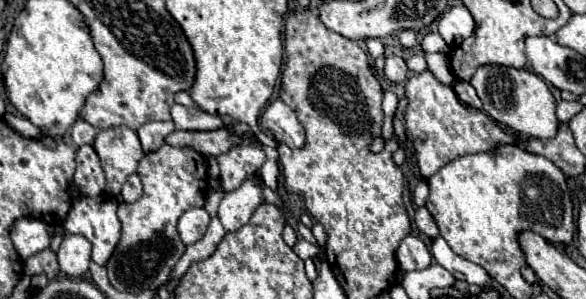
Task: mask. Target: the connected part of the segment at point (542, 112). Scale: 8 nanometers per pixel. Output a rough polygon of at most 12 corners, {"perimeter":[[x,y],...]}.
{"perimeter":[[480,66],[484,112],[532,138],[558,130],[556,100],[530,70]]}

